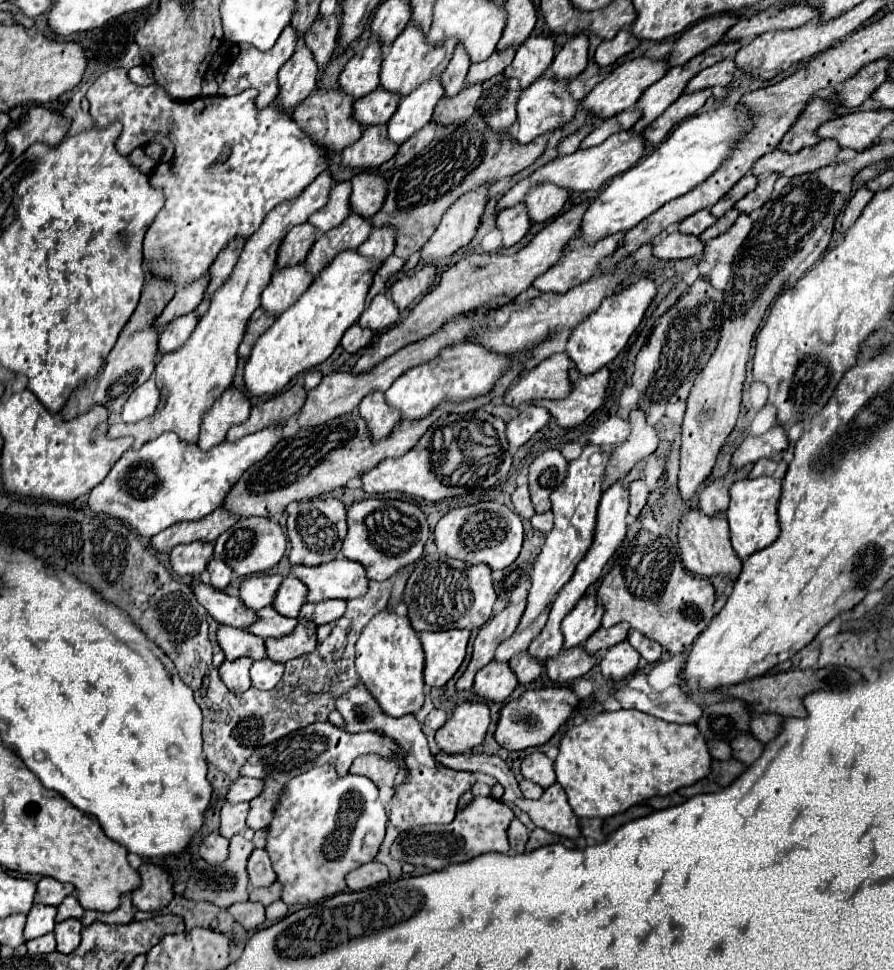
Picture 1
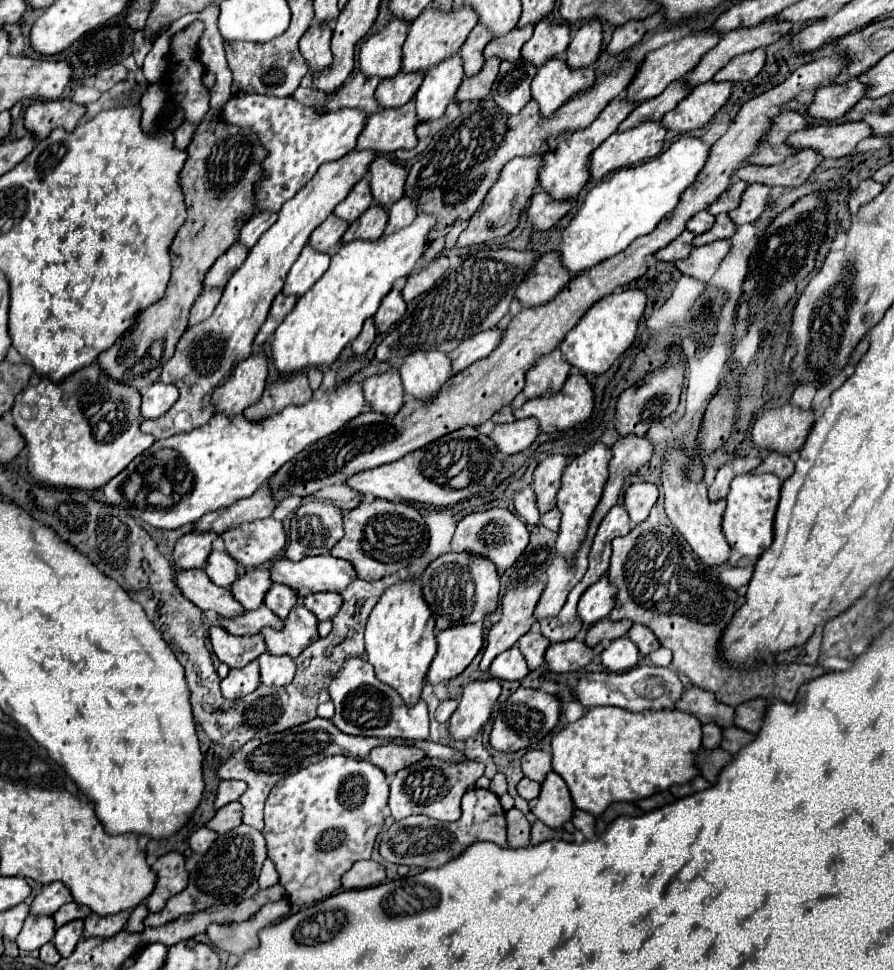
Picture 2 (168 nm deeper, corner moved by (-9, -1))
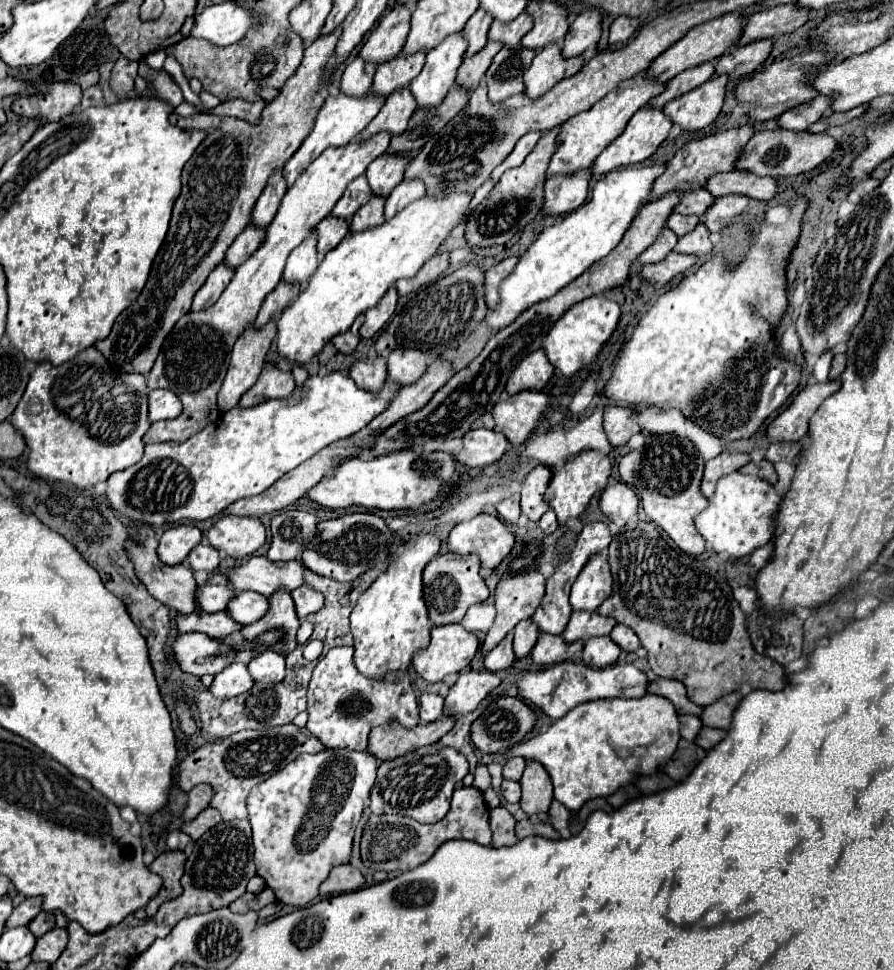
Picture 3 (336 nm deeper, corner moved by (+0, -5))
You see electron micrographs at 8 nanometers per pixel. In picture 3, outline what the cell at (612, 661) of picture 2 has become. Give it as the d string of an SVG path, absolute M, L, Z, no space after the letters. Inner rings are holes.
M596 637L596 639L588 639L584 645L584 663L588 667L610 667L612 663L618 661L620 657L620 647L610 639L610 637Z

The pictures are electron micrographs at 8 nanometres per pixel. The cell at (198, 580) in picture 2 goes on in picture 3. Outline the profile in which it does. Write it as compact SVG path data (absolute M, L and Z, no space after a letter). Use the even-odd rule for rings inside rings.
M142 525L142 527L140 527L140 541L128 539L128 541L126 541L126 547L128 547L130 559L132 559L134 567L136 567L138 579L146 585L148 593L152 593L154 599L158 599L160 603L164 603L166 607L170 607L172 611L178 611L178 613L182 613L182 615L188 615L188 613L200 609L200 605L198 605L198 601L196 601L198 583L196 583L196 579L194 579L194 573L192 573L190 567L186 567L186 565L168 567L168 565L164 565L164 563L158 559L158 555L156 555L158 541L156 541L156 533L154 533L152 527Z

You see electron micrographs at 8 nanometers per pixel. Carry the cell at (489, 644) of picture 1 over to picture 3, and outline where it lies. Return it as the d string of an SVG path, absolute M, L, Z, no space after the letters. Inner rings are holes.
M538 571L510 577L498 583L494 595L496 621L482 643L482 655L492 651L516 627L516 623L534 615L544 597L544 587L546 579Z

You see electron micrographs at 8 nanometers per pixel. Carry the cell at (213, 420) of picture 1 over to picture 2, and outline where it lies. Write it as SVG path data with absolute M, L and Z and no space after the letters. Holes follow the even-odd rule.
M257 349L253 355L239 361L231 377L213 393L211 401L217 411L223 411L225 415L237 415L243 413L245 407L257 403L265 389L267 371L269 361L263 349Z

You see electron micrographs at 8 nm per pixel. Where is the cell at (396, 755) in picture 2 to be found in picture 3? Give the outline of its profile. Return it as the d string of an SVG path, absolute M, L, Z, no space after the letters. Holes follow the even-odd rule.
M438 719L432 723L420 723L414 729L404 729L400 725L374 727L368 739L368 753L378 761L390 761L402 757L420 747L440 741L454 725L454 719Z

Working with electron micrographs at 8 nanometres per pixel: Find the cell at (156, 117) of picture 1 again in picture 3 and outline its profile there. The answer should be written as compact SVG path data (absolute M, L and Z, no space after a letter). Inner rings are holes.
M336 95L336 97L328 97L328 103L320 109L318 117L316 117L316 125L312 129L312 137L306 137L304 143L300 145L300 149L290 157L290 161L284 165L284 179L288 183L288 187L292 187L292 183L298 179L298 175L328 147L344 147L352 141L358 139L358 135L362 133L362 129L376 117L376 113L382 109L384 99L374 97L374 95L364 95L364 97L346 97L346 95Z

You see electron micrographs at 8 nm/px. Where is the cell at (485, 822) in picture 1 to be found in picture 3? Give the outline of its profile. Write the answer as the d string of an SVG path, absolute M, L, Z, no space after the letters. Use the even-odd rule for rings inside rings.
M456 789L448 815L434 825L422 825L410 817L398 815L372 815L362 835L362 861L366 867L374 871L410 871L426 863L438 851L438 847L450 839L468 839L480 845L490 845L492 831L488 825L488 807L484 803L480 789Z

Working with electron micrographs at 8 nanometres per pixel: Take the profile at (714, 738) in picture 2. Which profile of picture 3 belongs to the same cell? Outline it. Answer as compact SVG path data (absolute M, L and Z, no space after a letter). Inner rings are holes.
M680 715L680 733L682 733L682 737L684 737L686 741L694 741L696 735L700 733L700 727L704 727L702 721L700 721L700 717Z

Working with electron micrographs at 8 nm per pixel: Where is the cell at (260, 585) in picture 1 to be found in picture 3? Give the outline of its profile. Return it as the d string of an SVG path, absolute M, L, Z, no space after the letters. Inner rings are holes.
M216 573L206 581L206 585L198 587L198 603L200 603L200 609L206 613L226 611L234 597L236 597L236 591L230 585L226 575Z

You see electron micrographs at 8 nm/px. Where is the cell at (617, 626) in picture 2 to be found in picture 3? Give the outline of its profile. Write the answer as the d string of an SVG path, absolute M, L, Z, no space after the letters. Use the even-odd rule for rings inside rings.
M574 611L568 627L564 629L564 639L568 643L574 643L574 641L586 641L592 637L610 635L614 625L616 619L612 617L602 617L598 613L588 613L588 611Z

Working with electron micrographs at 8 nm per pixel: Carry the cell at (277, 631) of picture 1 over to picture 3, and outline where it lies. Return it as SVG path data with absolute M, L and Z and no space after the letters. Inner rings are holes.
M194 611L192 615L178 615L176 625L182 633L200 631L212 639L218 639L218 641L224 641L228 635L232 635L244 627L244 625L236 623L230 615L226 615L226 611L224 613Z

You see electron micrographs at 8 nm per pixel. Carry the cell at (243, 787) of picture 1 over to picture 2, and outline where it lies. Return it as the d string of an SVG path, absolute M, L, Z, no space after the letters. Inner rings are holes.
M221 781L217 787L217 797L215 797L215 809L237 801L241 797L241 793L247 789L247 785L243 781Z

